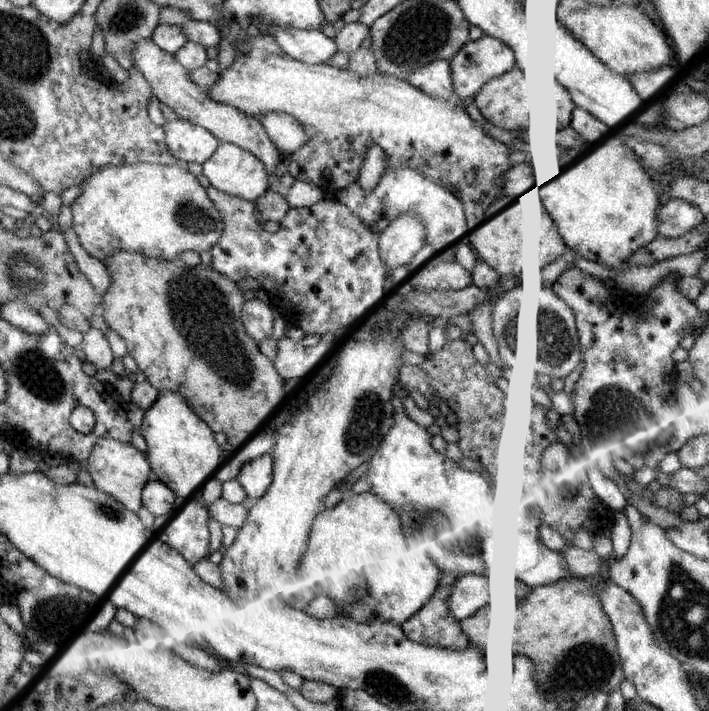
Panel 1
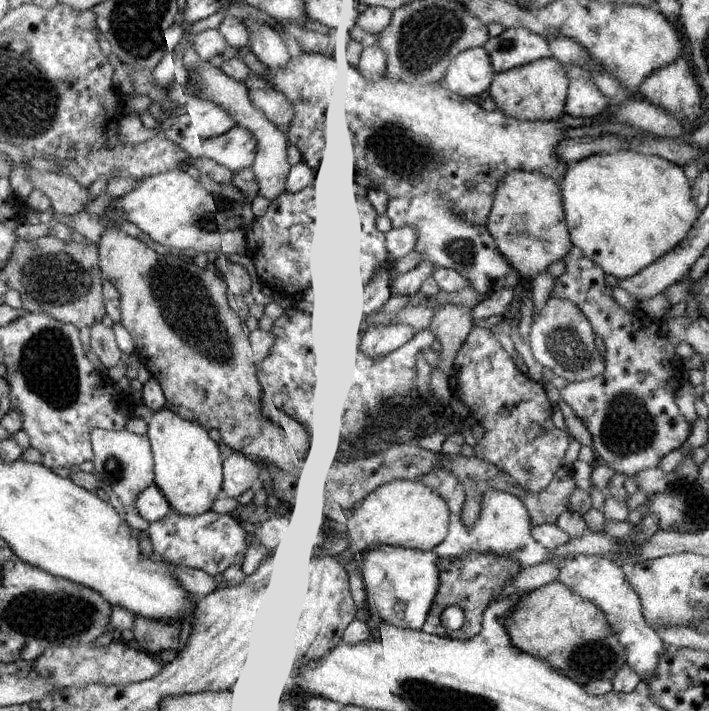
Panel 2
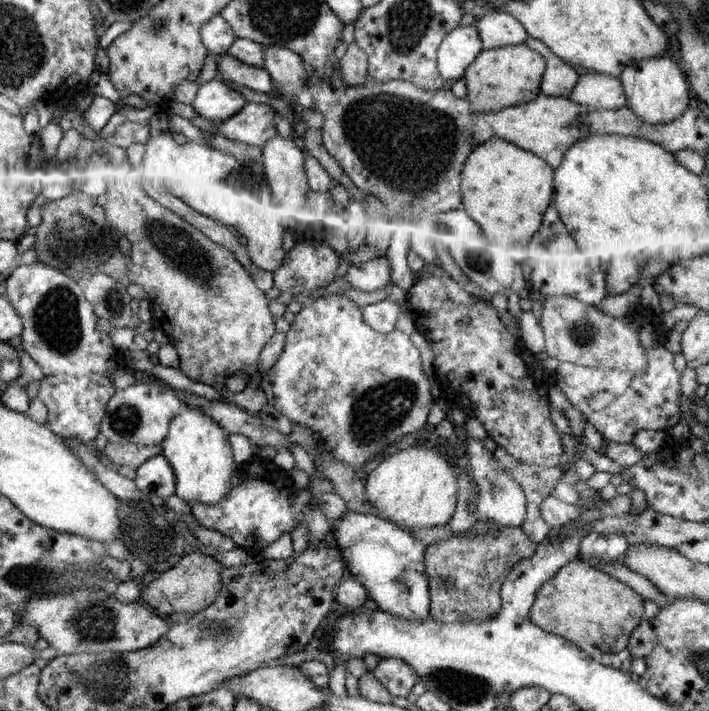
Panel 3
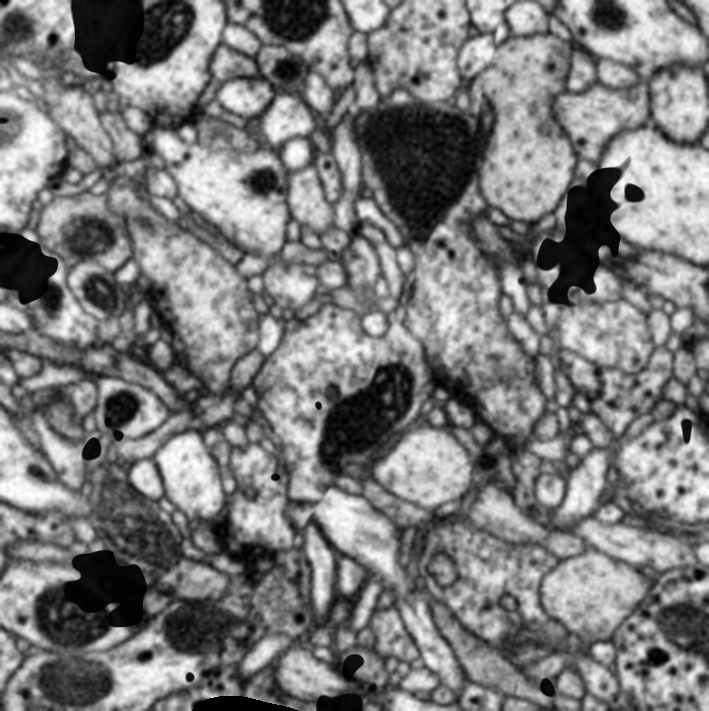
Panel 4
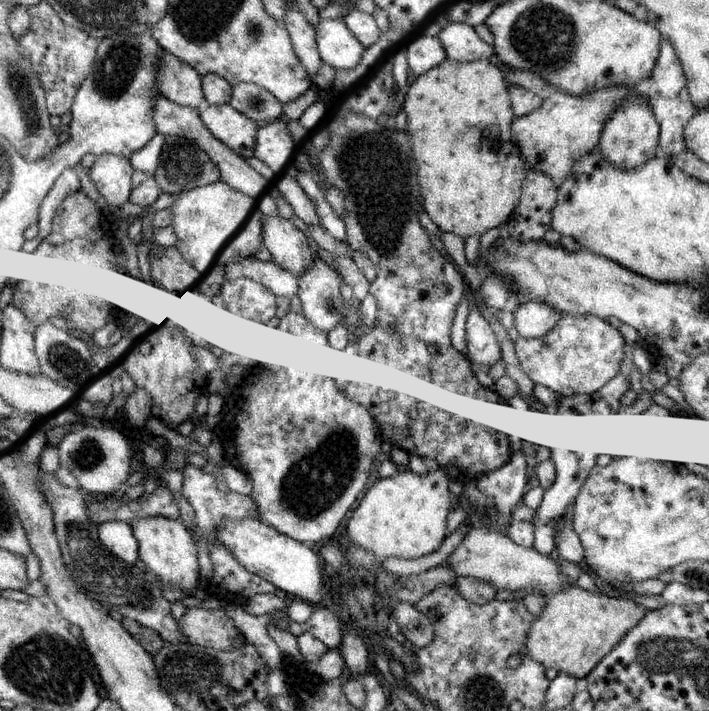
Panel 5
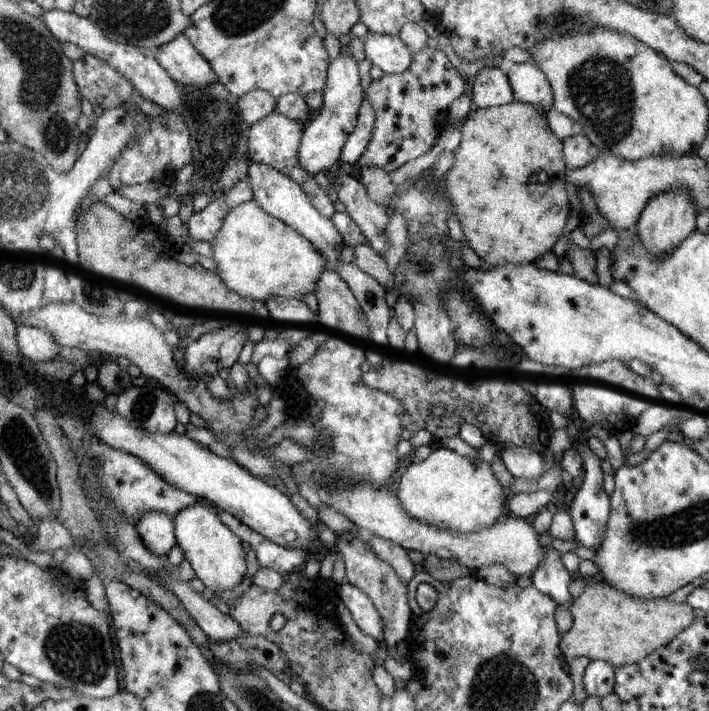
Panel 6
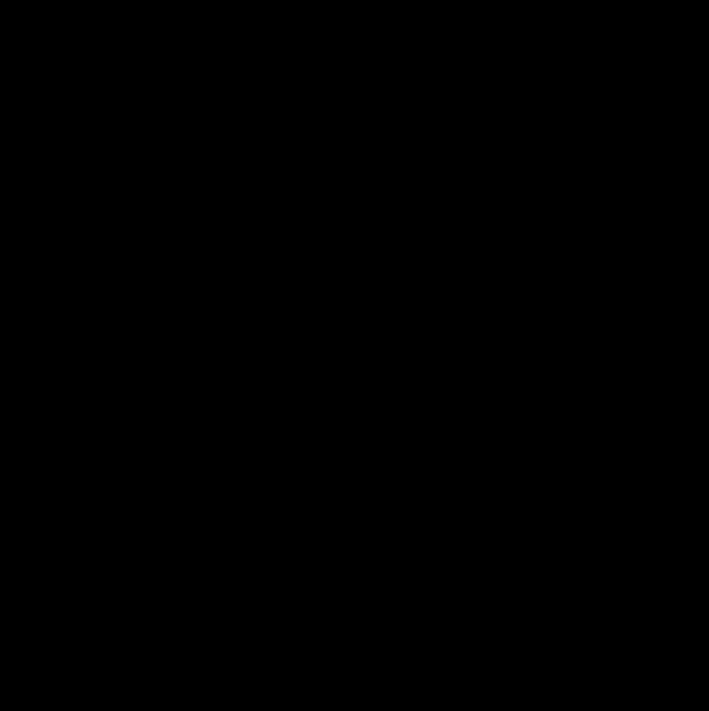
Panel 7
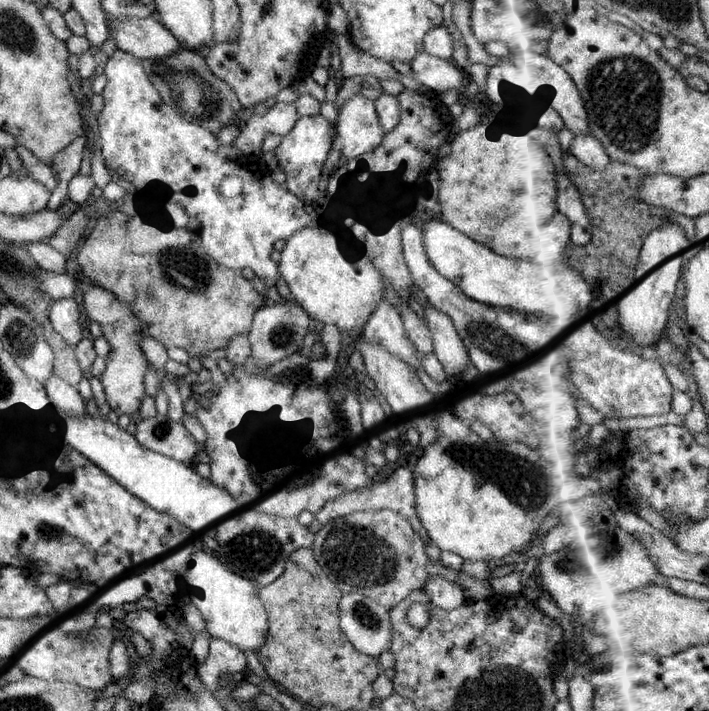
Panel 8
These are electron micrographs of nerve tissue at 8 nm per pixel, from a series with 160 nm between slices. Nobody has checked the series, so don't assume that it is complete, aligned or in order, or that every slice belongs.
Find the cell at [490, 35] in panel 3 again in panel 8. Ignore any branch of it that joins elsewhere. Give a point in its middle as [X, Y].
[539, 75]

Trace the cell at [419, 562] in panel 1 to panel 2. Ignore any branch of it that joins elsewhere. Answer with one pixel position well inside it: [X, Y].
[399, 586]

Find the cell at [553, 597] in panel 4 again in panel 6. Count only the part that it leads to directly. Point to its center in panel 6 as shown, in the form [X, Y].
[609, 626]

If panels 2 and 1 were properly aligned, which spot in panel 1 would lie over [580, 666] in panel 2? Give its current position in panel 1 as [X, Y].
[588, 669]

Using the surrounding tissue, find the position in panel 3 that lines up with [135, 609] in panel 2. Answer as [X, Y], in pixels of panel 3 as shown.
[154, 574]

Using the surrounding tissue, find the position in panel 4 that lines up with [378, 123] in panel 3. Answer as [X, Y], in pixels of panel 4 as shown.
[389, 125]

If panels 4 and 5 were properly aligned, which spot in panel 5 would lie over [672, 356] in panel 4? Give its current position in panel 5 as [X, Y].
[635, 364]

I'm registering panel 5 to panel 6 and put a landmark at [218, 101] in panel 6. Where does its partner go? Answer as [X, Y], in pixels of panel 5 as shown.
[185, 94]

